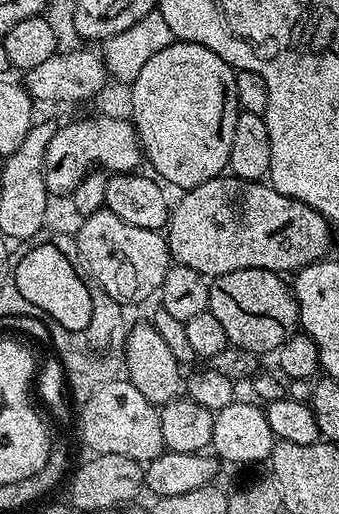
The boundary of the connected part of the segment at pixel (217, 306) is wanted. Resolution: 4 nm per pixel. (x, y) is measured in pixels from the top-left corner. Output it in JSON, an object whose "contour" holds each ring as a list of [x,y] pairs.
{"contour":[[[248,267],[212,276],[209,284],[209,310],[223,324],[230,344],[245,351],[276,352],[299,331],[299,308],[293,288],[276,271]]]}

